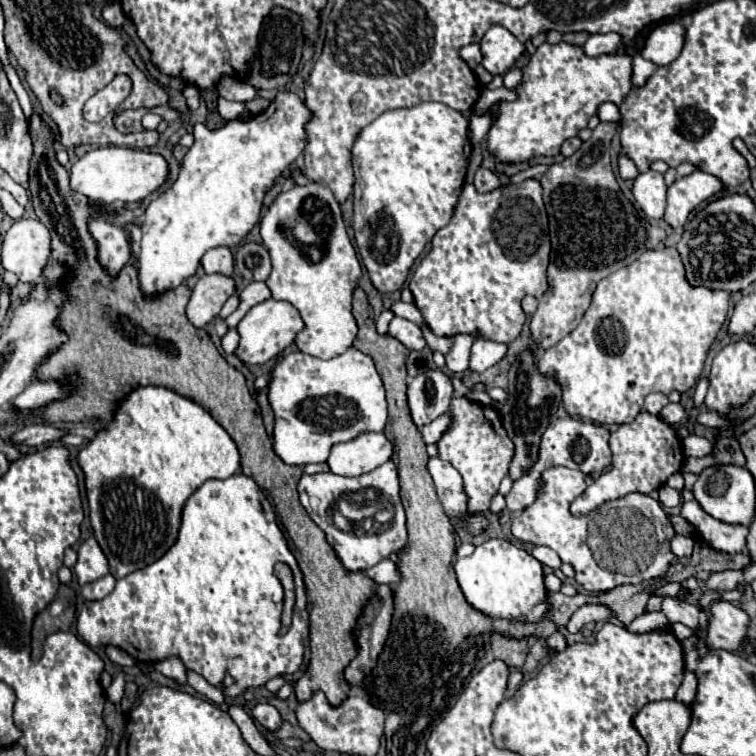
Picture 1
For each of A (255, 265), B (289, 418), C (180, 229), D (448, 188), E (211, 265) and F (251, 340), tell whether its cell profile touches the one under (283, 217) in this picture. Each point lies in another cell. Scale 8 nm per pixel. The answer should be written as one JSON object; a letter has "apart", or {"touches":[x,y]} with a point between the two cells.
{"A":{"touches":[269,259]},"B":{"touches":[321,357]},"C":{"touches":[260,216]},"D":{"touches":[359,257]},"E":"apart","F":{"touches":[298,313]}}

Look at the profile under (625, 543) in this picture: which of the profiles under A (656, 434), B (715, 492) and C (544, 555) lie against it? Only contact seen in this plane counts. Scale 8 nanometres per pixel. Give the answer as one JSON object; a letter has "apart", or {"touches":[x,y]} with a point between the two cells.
{"A":{"touches":[603,503]},"B":"apart","C":{"touches":[551,548]}}

